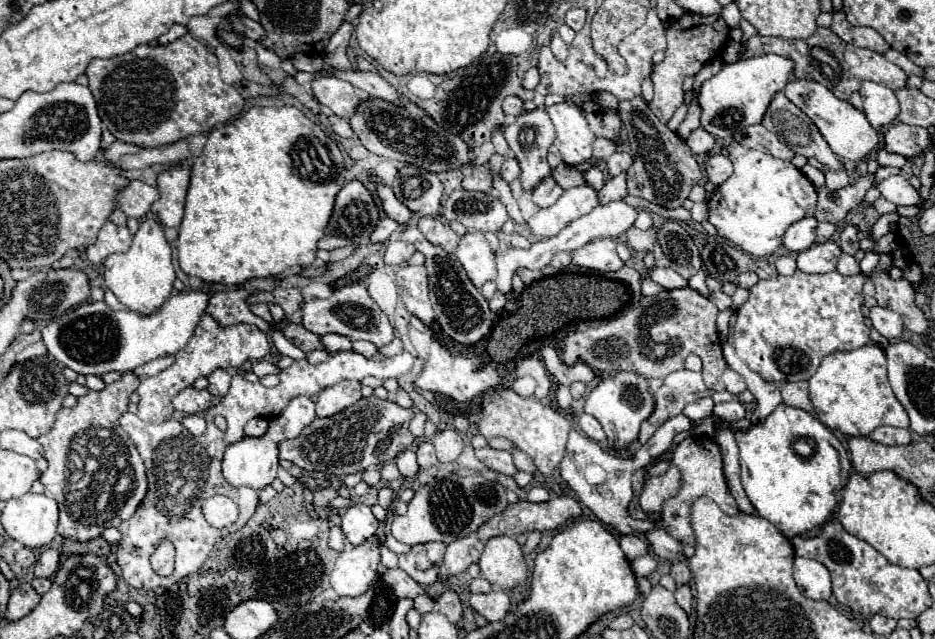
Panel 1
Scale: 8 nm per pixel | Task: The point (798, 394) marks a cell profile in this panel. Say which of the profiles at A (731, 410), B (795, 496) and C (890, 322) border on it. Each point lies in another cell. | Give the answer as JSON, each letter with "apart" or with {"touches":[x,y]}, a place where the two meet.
{"A":"apart","B":{"touches":[797,407]},"C":"apart"}

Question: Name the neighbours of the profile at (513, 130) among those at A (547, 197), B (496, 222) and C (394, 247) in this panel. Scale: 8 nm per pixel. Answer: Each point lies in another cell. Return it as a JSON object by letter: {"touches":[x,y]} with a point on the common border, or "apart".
{"A":{"touches":[541,182]},"B":"apart","C":"apart"}

